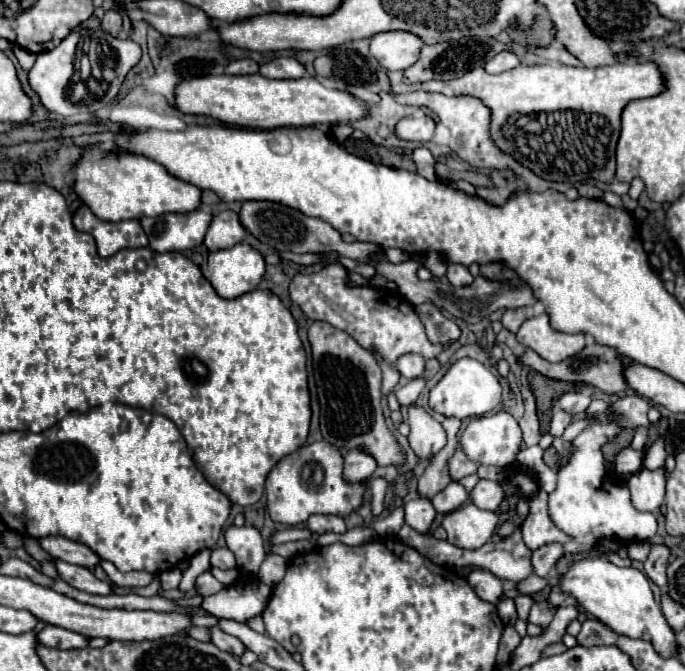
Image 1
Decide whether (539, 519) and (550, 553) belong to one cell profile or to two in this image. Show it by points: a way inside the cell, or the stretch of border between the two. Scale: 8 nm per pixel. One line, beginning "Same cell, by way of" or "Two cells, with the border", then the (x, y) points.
Two cells, with the border (532, 551), (537, 550), (537, 548), (540, 548), (545, 544), (550, 544), (553, 542), (558, 542), (559, 544), (564, 545)

